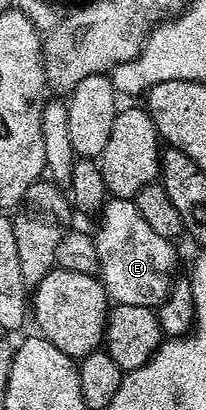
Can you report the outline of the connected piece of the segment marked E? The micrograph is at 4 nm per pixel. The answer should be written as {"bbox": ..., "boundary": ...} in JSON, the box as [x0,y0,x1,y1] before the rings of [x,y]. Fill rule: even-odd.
{"bbox":[93,197,175,309],"boundary":[[[116,197],[108,200],[98,214],[99,230],[93,233],[99,260],[97,276],[103,282],[103,289],[115,305],[132,305],[155,309],[167,298],[172,283],[171,272],[175,269],[175,249],[170,240],[160,237],[142,219],[134,200]]]}

